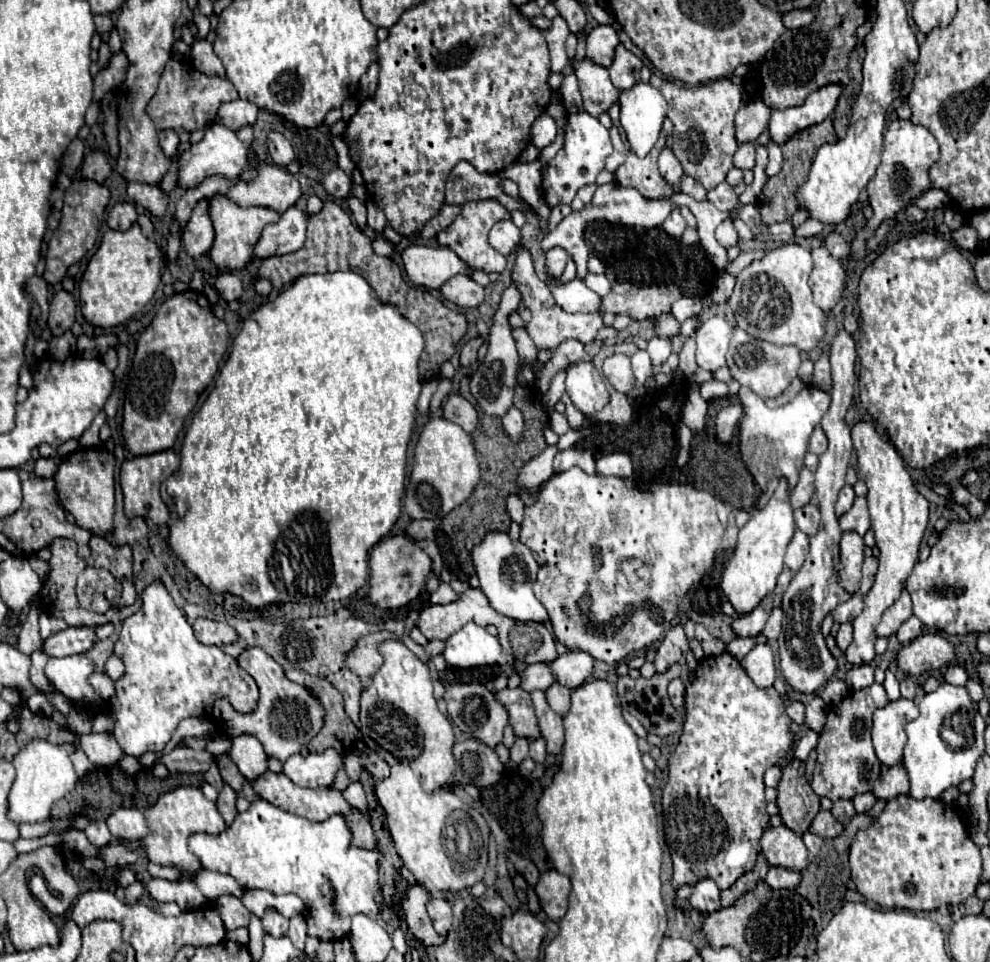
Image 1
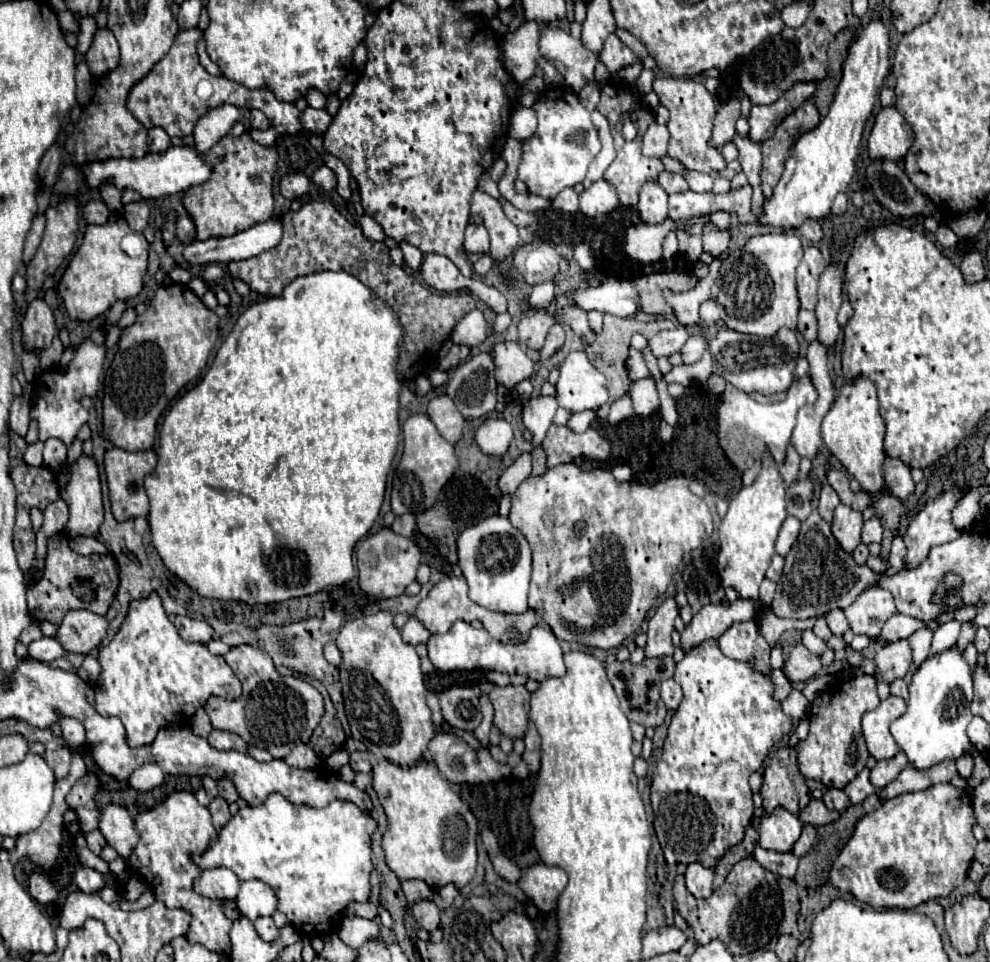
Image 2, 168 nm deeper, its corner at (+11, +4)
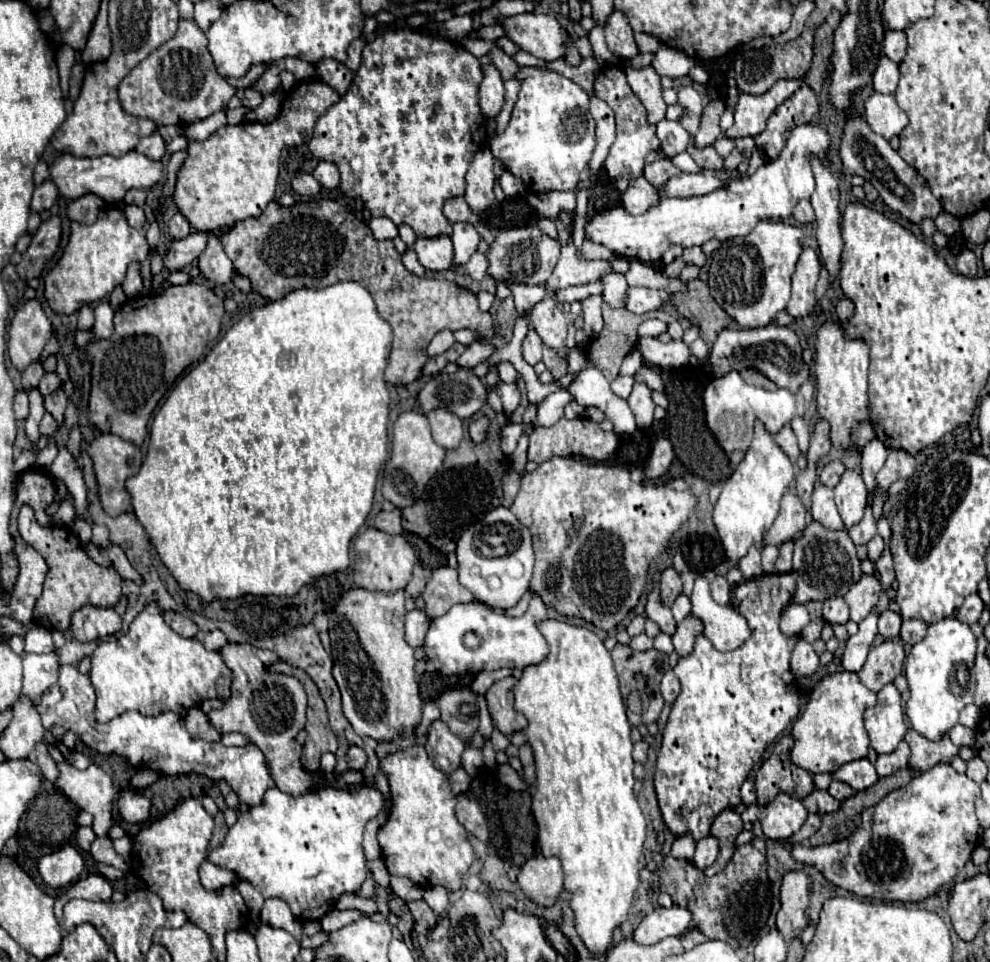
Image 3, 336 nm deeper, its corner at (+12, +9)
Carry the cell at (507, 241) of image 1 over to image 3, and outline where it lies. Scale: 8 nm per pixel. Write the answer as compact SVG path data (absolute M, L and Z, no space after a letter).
M457 222L453 224L451 240L453 240L453 264L463 266L471 258L471 254L477 250L479 234L473 224Z

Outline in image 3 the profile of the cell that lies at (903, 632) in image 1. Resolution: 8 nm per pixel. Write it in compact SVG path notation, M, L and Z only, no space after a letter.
M885 610L879 616L879 634L883 638L897 638L899 636L899 628L901 628L901 616L897 612Z

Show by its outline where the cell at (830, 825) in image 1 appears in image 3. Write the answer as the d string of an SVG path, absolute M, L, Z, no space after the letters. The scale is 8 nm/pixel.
M813 790L807 798L803 798L803 804L809 812L815 812L819 816L835 812L839 808L839 800L835 800L827 790Z

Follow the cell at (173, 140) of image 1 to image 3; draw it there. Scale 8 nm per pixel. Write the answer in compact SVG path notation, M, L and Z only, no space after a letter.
M155 132L153 136L145 136L143 140L139 140L137 152L143 152L143 156L147 156L149 160L161 160L161 156L165 154L165 142L163 138Z

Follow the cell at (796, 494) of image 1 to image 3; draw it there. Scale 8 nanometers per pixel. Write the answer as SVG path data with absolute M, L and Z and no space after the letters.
M785 424L775 436L775 442L785 450L785 454L795 462L797 458L799 458L799 446L797 446L797 438L795 438L795 434L793 434L793 430L791 430L791 426L789 424Z

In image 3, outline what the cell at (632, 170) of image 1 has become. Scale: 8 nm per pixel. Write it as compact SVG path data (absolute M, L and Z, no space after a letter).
M603 66L595 78L595 94L609 104L609 108L615 112L617 122L617 138L609 150L609 156L605 160L605 172L615 184L619 192L625 192L627 184L635 176L643 176L643 166L647 154L659 150L659 138L655 134L655 126L647 122L647 110L643 108L641 100L631 92L631 86L625 80L625 72L619 70L619 66Z

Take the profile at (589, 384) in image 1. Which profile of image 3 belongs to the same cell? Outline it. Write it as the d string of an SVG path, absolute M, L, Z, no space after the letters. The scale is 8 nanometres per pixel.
M587 362L585 370L579 372L577 380L569 386L569 390L575 396L577 404L597 406L605 414L605 418L613 422L613 430L617 430L617 434L635 432L637 424L629 404L613 394L607 378L593 364Z

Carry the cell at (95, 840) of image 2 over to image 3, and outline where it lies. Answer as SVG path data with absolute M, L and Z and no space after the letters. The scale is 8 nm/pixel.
M107 836L95 838L95 842L93 842L93 846L91 846L91 854L93 854L93 858L95 858L97 862L111 864L111 866L115 866L115 868L119 868L119 870L123 870L123 872L129 870L127 860L115 852L115 848L113 848L113 844L111 844L111 838L107 838Z

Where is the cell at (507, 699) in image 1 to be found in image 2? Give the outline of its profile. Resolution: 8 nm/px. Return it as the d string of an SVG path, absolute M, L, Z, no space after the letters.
M524 685L494 687L488 693L494 705L494 725L510 739L520 739L526 733L530 693Z

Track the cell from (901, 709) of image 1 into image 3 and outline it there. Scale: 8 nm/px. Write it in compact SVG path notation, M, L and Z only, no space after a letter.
M893 684L877 692L877 706L865 712L865 730L877 754L889 754L903 740L907 726L901 708L901 694Z

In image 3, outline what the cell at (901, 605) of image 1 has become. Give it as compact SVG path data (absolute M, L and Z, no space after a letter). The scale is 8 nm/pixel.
M863 574L849 588L849 592L843 598L851 608L851 620L853 622L861 622L871 612L871 608L875 606L877 598L879 598L879 592L881 592L881 584L877 582L877 578L869 576L869 574Z

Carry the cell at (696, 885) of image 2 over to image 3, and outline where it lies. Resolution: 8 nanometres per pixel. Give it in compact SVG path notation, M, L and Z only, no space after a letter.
M707 836L707 838L703 838L703 840L697 842L693 864L699 870L705 870L707 866L711 866L715 862L717 854L719 854L719 840L715 836Z

